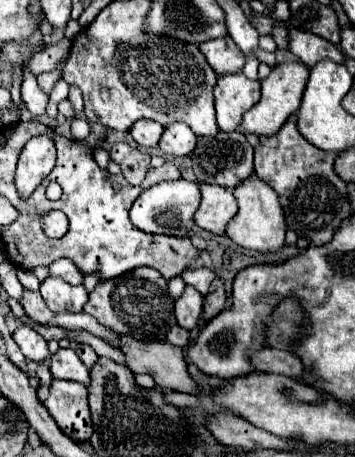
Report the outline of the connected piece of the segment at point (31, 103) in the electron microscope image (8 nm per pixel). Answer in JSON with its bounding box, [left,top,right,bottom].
[21,68,49,116]

